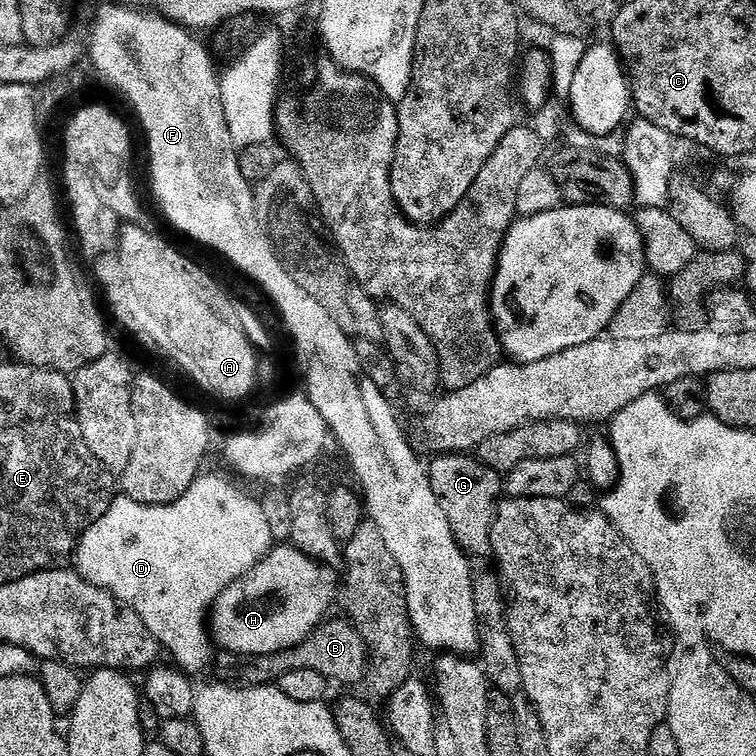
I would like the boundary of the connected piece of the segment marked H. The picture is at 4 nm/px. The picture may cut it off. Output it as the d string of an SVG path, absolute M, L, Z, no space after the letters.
M273 547L245 576L222 590L212 605L210 632L215 643L239 656L274 654L298 646L331 613L332 599L338 596L338 576L332 572L331 567L322 566L297 548Z

